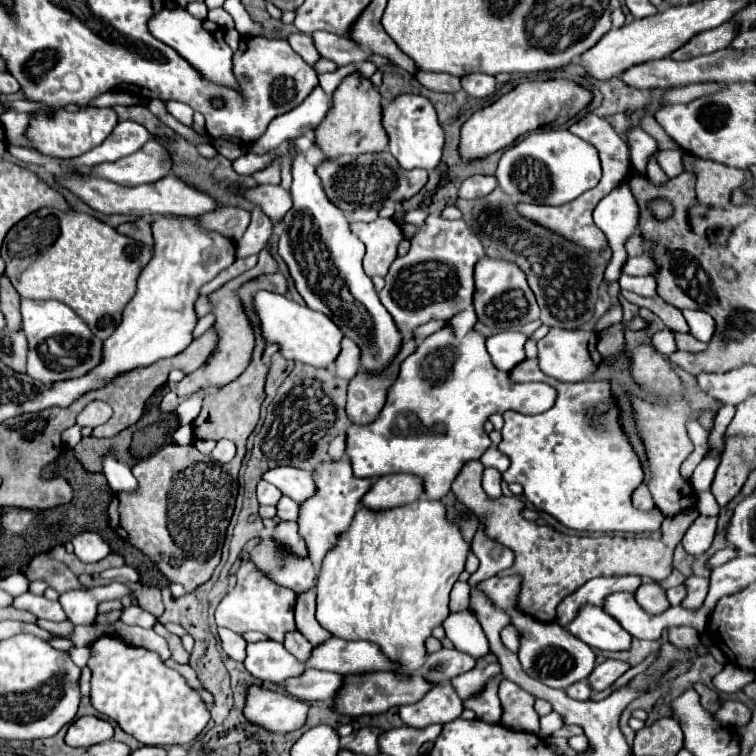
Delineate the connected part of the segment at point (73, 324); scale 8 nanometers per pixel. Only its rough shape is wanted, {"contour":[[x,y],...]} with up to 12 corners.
{"contour":[[22,300],[28,374],[52,384],[100,362],[62,302]]}

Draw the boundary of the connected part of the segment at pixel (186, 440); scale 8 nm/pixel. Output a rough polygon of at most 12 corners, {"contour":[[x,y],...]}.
{"contour":[[192,423],[178,428],[173,443],[179,446],[191,444]]}

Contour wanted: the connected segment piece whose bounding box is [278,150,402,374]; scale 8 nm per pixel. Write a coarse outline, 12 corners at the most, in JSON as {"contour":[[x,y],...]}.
{"contour":[[292,156],[278,254],[306,306],[382,374],[402,334],[362,270],[364,246]]}

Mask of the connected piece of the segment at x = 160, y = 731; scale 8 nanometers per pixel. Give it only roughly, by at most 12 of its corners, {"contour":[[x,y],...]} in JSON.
{"contour":[[100,638],[92,706],[146,746],[192,742],[202,698],[158,654]]}

